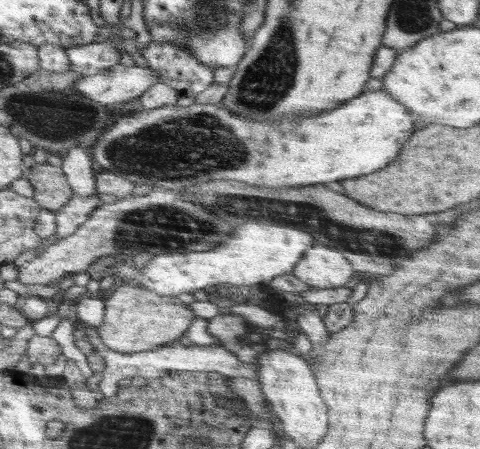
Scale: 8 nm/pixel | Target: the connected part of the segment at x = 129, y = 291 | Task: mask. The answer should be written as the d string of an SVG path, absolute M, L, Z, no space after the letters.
M124 284L107 298L103 322L95 329L107 349L138 353L181 340L195 317L189 306L177 300L176 296L160 296L143 287Z

